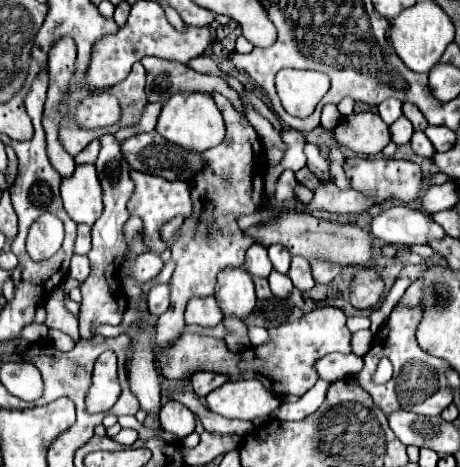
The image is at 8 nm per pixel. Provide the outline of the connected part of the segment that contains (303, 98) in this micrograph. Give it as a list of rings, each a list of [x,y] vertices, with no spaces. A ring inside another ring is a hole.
[[[281,70],[275,85],[284,109],[292,116],[305,118],[329,90],[329,78],[321,72]]]

